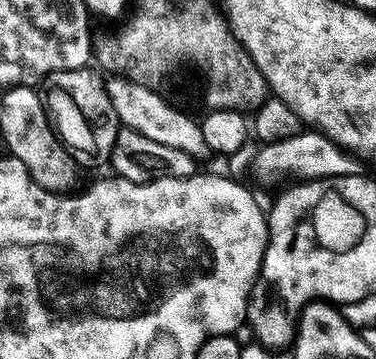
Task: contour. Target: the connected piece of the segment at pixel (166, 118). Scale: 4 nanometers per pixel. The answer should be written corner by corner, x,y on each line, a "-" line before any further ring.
113,79
108,82
108,87
118,122
124,128
139,131
141,135
147,135
147,139
152,139
155,143
164,143
167,147
184,151
198,163
210,160
209,147
201,130
200,120
196,116
193,118
180,113
162,94
151,91
134,81

